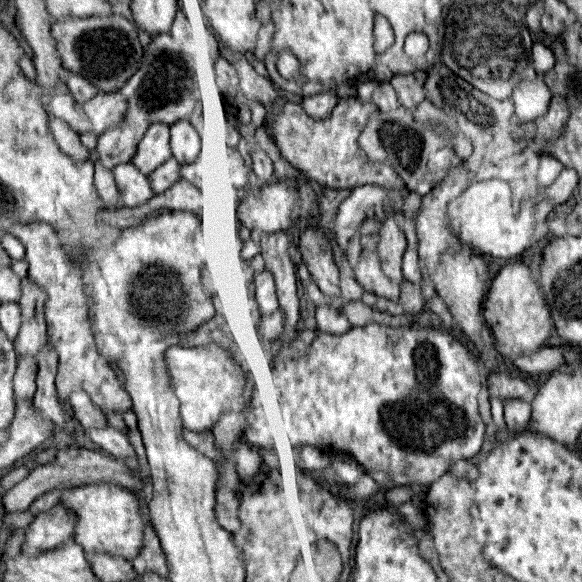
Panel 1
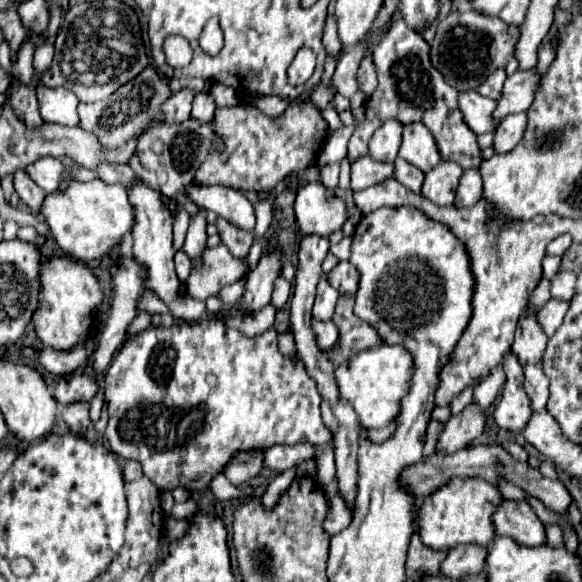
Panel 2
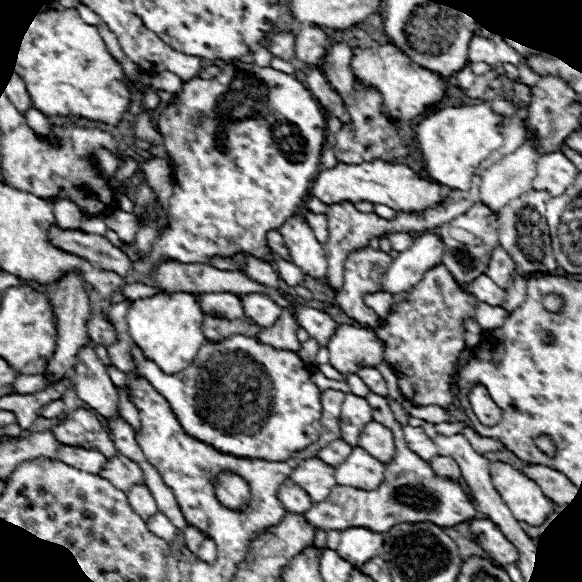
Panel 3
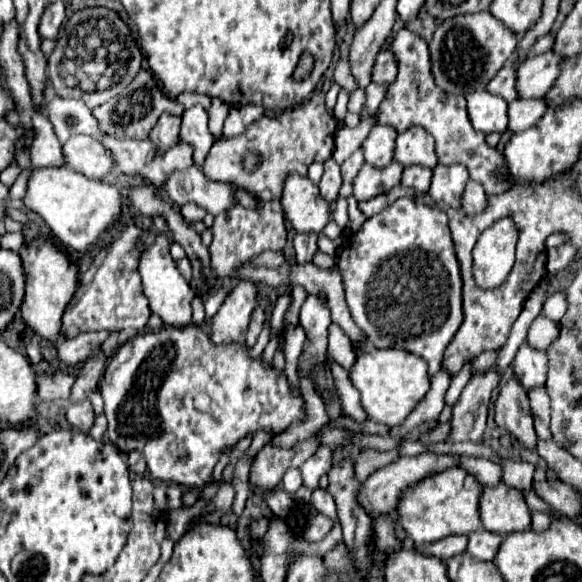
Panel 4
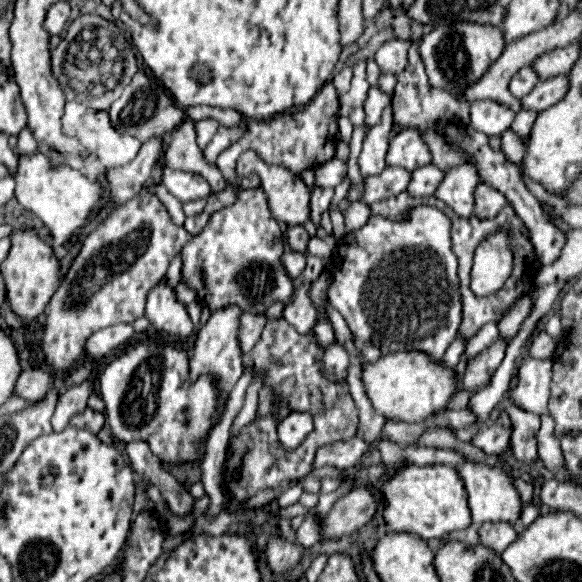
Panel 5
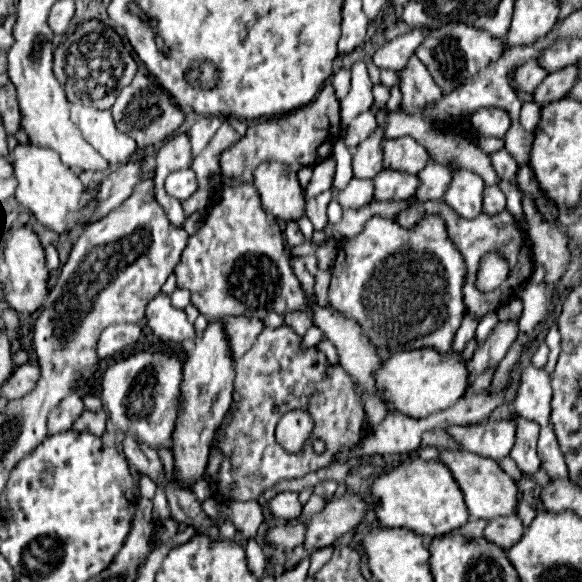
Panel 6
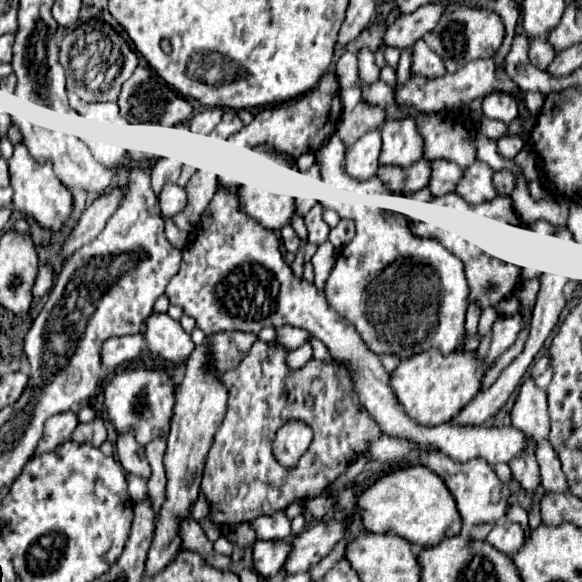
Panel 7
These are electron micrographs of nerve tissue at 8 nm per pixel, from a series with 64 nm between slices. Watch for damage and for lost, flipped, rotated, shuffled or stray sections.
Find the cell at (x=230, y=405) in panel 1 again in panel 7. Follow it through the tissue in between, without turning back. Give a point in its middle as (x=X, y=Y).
(x=434, y=386)

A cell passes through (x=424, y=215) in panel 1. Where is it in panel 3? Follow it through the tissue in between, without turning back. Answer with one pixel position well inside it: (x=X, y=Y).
(x=395, y=187)

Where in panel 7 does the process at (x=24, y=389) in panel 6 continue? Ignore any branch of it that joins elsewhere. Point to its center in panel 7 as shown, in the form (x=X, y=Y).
(x=8, y=391)

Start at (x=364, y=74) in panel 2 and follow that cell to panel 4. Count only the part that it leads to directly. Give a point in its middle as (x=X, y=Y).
(x=385, y=72)

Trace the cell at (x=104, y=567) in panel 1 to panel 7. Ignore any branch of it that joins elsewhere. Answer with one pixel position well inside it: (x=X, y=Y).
(x=509, y=537)

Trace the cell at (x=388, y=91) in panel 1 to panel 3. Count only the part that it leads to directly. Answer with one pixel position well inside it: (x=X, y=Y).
(x=484, y=290)

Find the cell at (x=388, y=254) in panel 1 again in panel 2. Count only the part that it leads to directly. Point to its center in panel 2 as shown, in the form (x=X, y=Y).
(x=196, y=241)

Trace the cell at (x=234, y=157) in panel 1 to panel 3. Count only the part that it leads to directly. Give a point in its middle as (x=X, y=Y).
(x=355, y=413)

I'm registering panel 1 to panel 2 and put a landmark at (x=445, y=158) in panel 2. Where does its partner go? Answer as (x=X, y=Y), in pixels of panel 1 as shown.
(x=127, y=160)

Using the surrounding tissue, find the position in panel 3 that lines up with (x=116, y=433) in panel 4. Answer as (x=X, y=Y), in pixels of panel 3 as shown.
(x=248, y=70)

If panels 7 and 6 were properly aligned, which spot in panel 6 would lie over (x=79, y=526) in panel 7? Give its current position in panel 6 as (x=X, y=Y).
(x=80, y=521)

